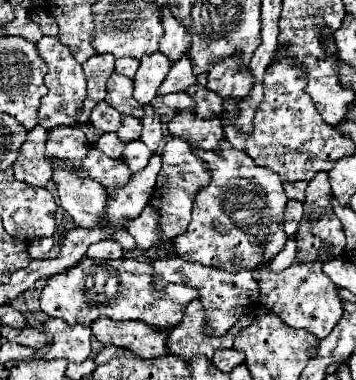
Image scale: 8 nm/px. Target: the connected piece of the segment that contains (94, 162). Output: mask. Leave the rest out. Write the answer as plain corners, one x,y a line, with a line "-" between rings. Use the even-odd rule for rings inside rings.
92,147
88,157
84,159
84,169
94,181
98,181
104,187
124,185
132,177
132,171
122,159
110,159
104,153
100,153
96,147

